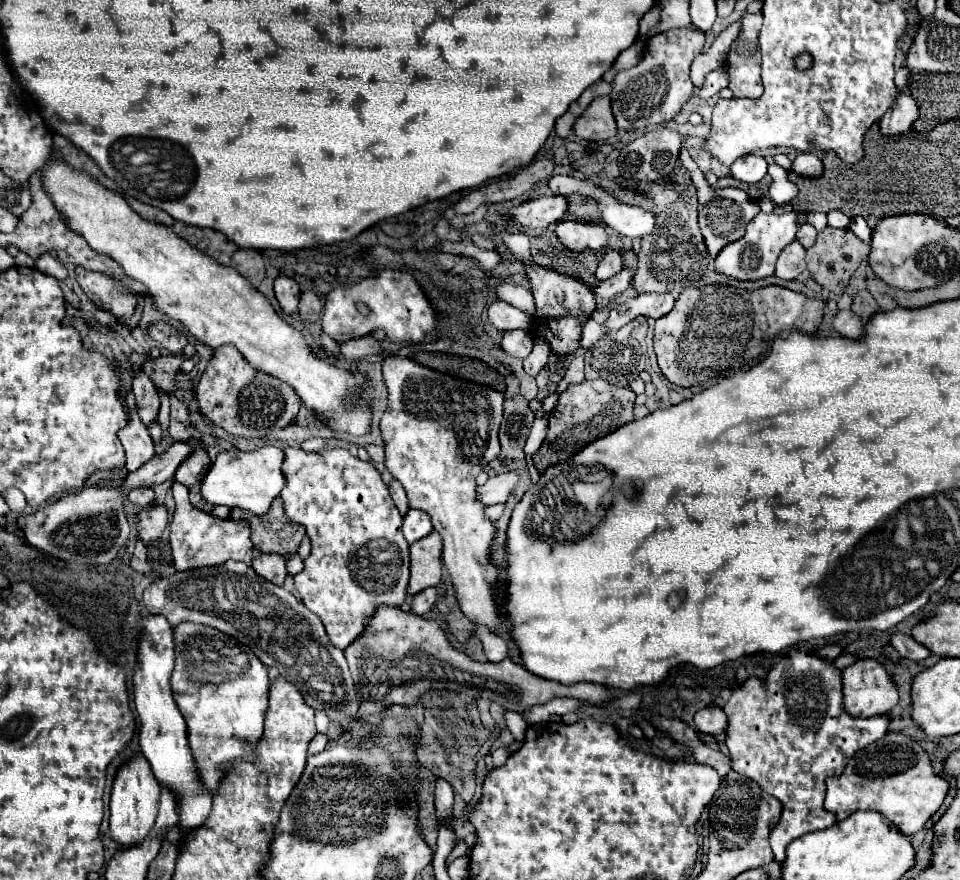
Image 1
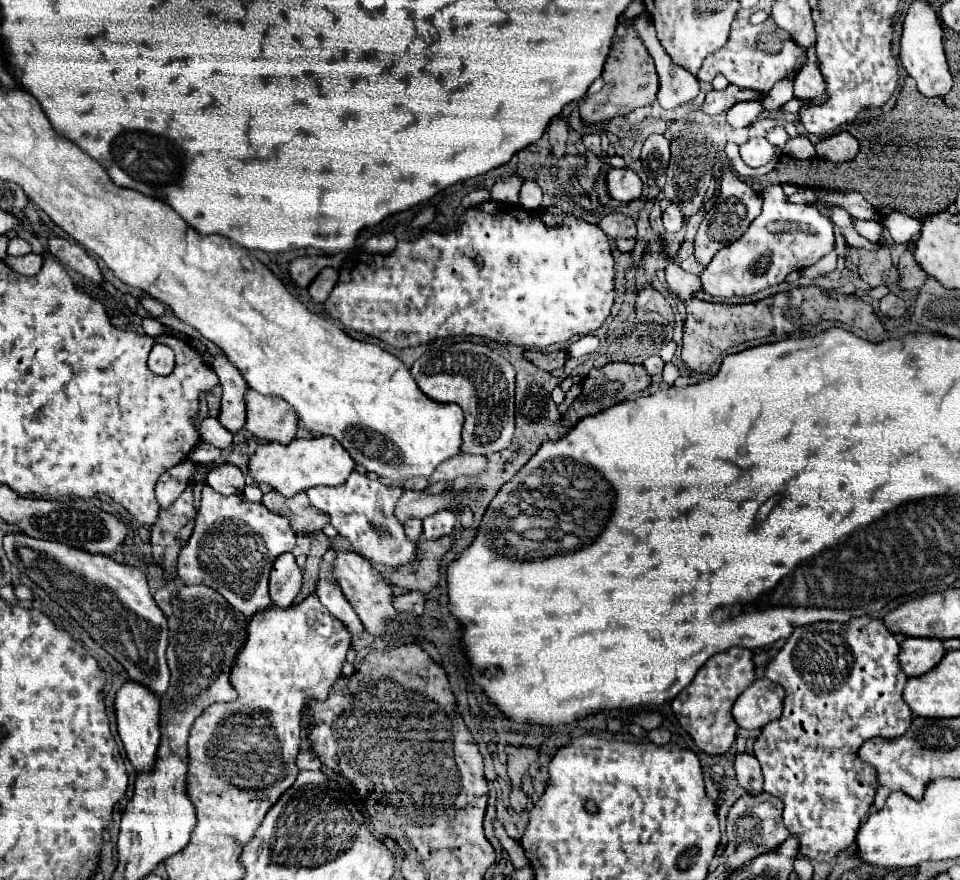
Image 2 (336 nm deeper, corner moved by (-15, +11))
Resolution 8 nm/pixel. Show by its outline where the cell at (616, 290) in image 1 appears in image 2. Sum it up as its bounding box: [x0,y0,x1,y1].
[663,204,683,234]

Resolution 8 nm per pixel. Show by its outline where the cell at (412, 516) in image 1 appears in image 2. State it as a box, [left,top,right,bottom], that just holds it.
[423,510,455,540]

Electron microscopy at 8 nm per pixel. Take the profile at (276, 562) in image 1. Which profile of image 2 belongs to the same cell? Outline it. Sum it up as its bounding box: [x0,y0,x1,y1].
[269,552,303,608]

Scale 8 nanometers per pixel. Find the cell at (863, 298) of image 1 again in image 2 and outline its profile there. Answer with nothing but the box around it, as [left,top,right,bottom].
[897,250,927,290]

